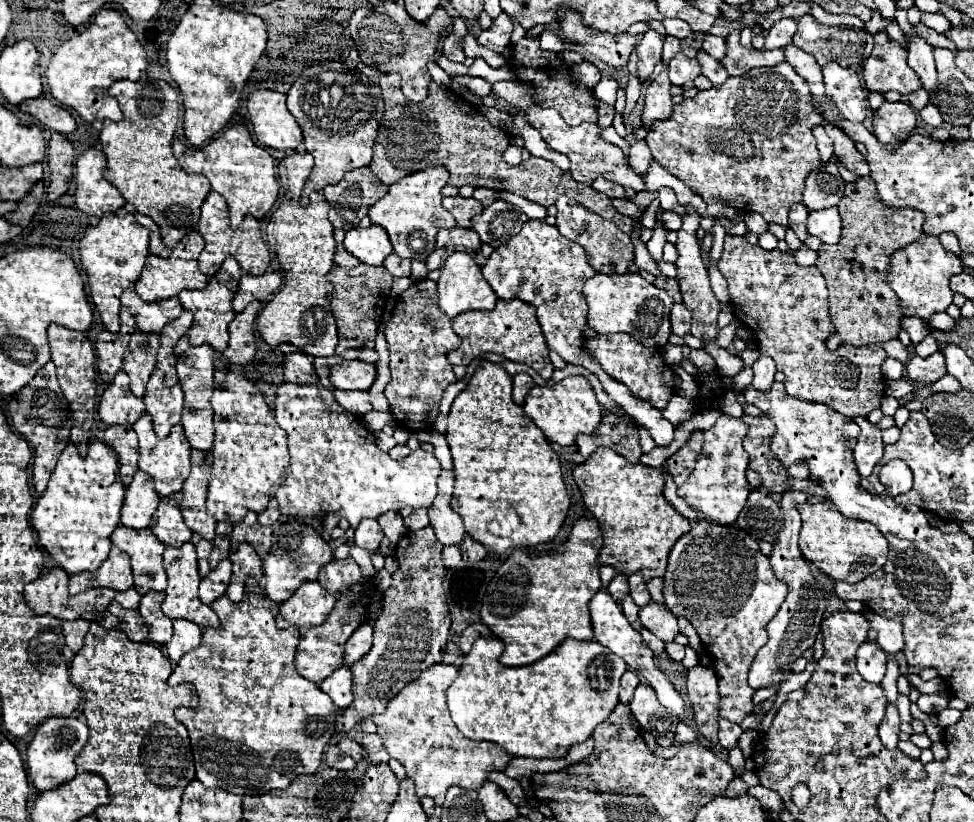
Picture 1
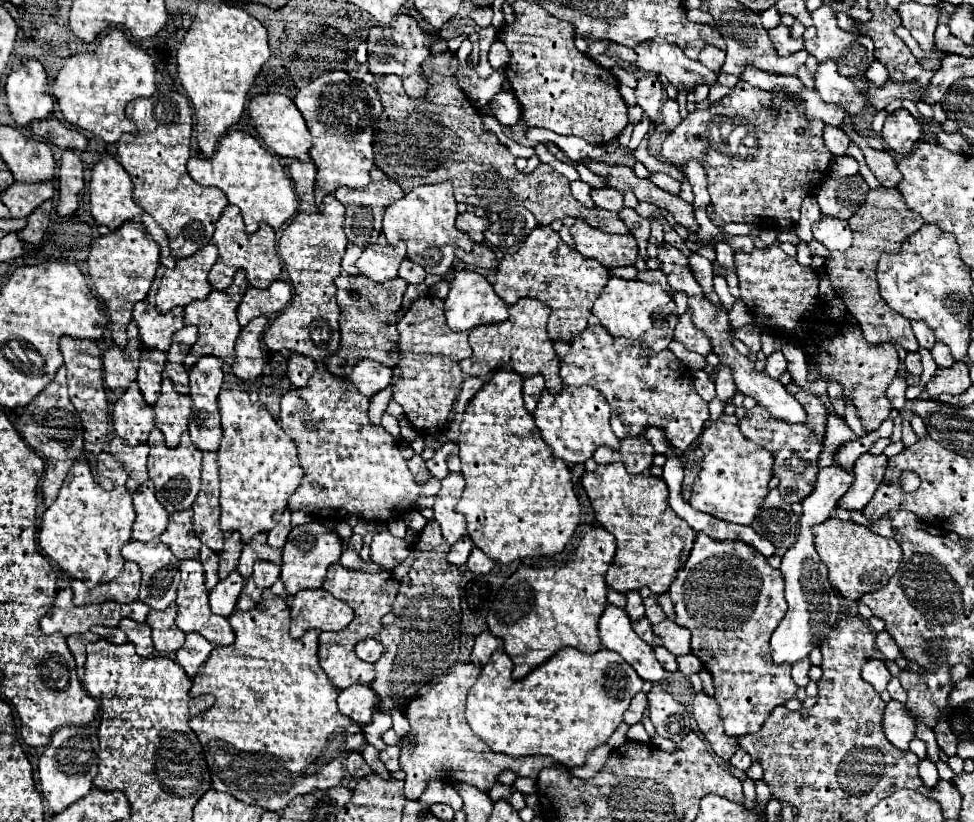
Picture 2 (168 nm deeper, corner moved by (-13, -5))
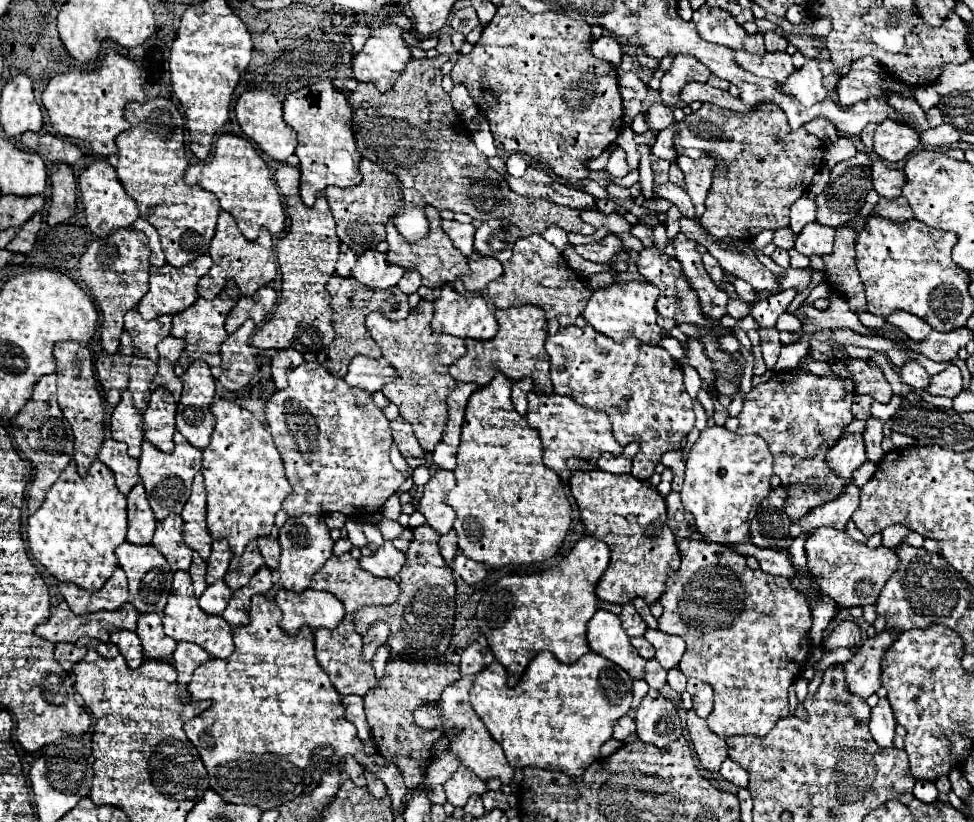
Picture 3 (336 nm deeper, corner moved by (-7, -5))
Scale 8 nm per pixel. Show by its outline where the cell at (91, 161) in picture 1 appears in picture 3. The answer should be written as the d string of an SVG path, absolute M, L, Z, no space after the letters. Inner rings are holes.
M94 161L90 167L86 167L80 175L80 193L82 193L82 203L84 203L84 213L86 213L86 223L90 227L90 231L98 237L108 237L110 233L122 229L122 227L130 227L140 215L138 215L138 207L136 201L124 191L116 169L106 163L106 161Z

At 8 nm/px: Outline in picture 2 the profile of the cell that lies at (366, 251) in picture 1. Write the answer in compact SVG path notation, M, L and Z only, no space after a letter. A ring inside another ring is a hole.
M398 243L398 247L370 245L356 261L356 267L360 269L360 275L372 279L374 283L384 283L398 277L398 267L402 259L406 259L404 243Z

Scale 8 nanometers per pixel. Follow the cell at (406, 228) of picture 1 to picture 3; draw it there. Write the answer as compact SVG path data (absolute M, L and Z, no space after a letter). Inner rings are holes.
M426 205L424 213L426 213L426 219L430 221L430 233L424 239L416 241L416 243L408 243L406 239L402 239L402 235L398 233L398 229L394 225L394 217L390 217L390 221L386 223L386 243L388 243L390 251L396 253L396 263L394 265L402 265L404 269L420 271L422 285L426 285L426 287L436 289L436 287L442 287L446 283L452 285L462 275L470 274L468 258L452 245L450 237L444 233L440 211L436 207L432 207L432 205Z

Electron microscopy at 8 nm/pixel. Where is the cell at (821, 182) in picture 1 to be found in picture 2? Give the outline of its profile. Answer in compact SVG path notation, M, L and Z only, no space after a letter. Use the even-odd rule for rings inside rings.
M856 173L852 177L824 179L816 191L816 199L822 215L846 221L864 205L868 191L870 187L864 177Z

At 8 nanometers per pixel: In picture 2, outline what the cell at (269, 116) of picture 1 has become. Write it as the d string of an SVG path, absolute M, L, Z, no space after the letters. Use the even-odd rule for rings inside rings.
M280 93L256 95L254 99L250 99L248 113L250 113L250 119L252 119L260 139L266 143L266 147L270 151L274 151L280 157L300 157L300 155L308 153L310 133L306 129L306 123L302 121L302 113L298 113L298 107L294 105L294 101L290 97L280 95Z

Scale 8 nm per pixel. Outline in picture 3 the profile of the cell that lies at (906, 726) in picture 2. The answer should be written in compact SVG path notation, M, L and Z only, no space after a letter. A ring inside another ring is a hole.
M880 699L878 705L872 709L872 717L870 717L870 733L874 737L874 741L880 747L892 747L894 745L894 715L890 709L890 703L886 699Z

